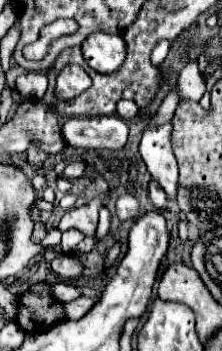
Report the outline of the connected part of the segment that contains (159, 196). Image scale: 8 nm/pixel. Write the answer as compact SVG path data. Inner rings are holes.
M151 182L151 184L149 184L149 198L151 198L151 204L153 204L157 210L167 210L167 196L165 196L165 192L159 188L157 182Z

